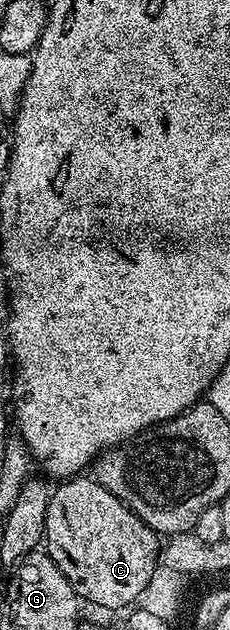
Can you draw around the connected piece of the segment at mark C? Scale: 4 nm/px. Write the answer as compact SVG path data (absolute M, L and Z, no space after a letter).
M74 476L62 481L58 490L54 489L47 504L44 549L56 562L59 572L67 576L73 585L78 599L94 602L97 606L106 606L109 610L117 610L120 606L132 607L133 601L140 599L153 581L153 573L159 567L159 535L144 520L135 516L127 504L123 504L107 488L97 483L96 477Z

